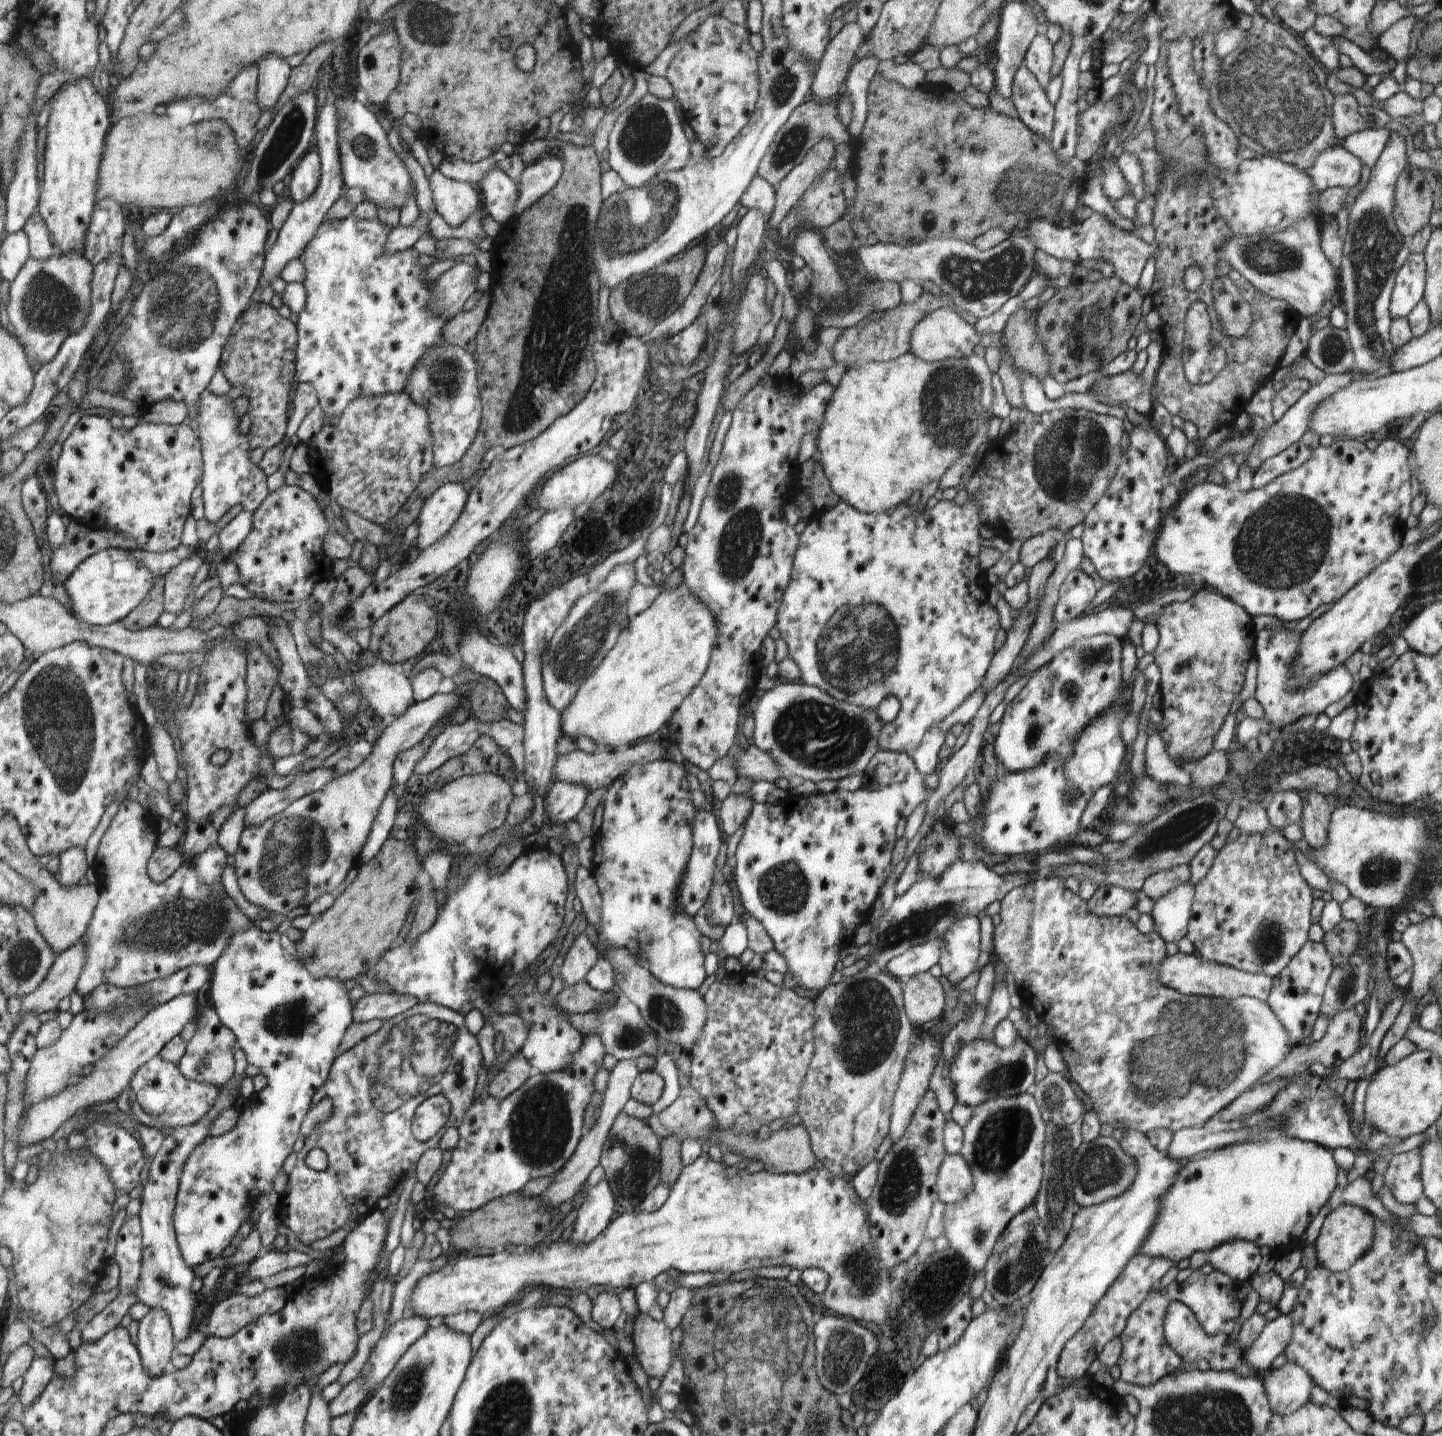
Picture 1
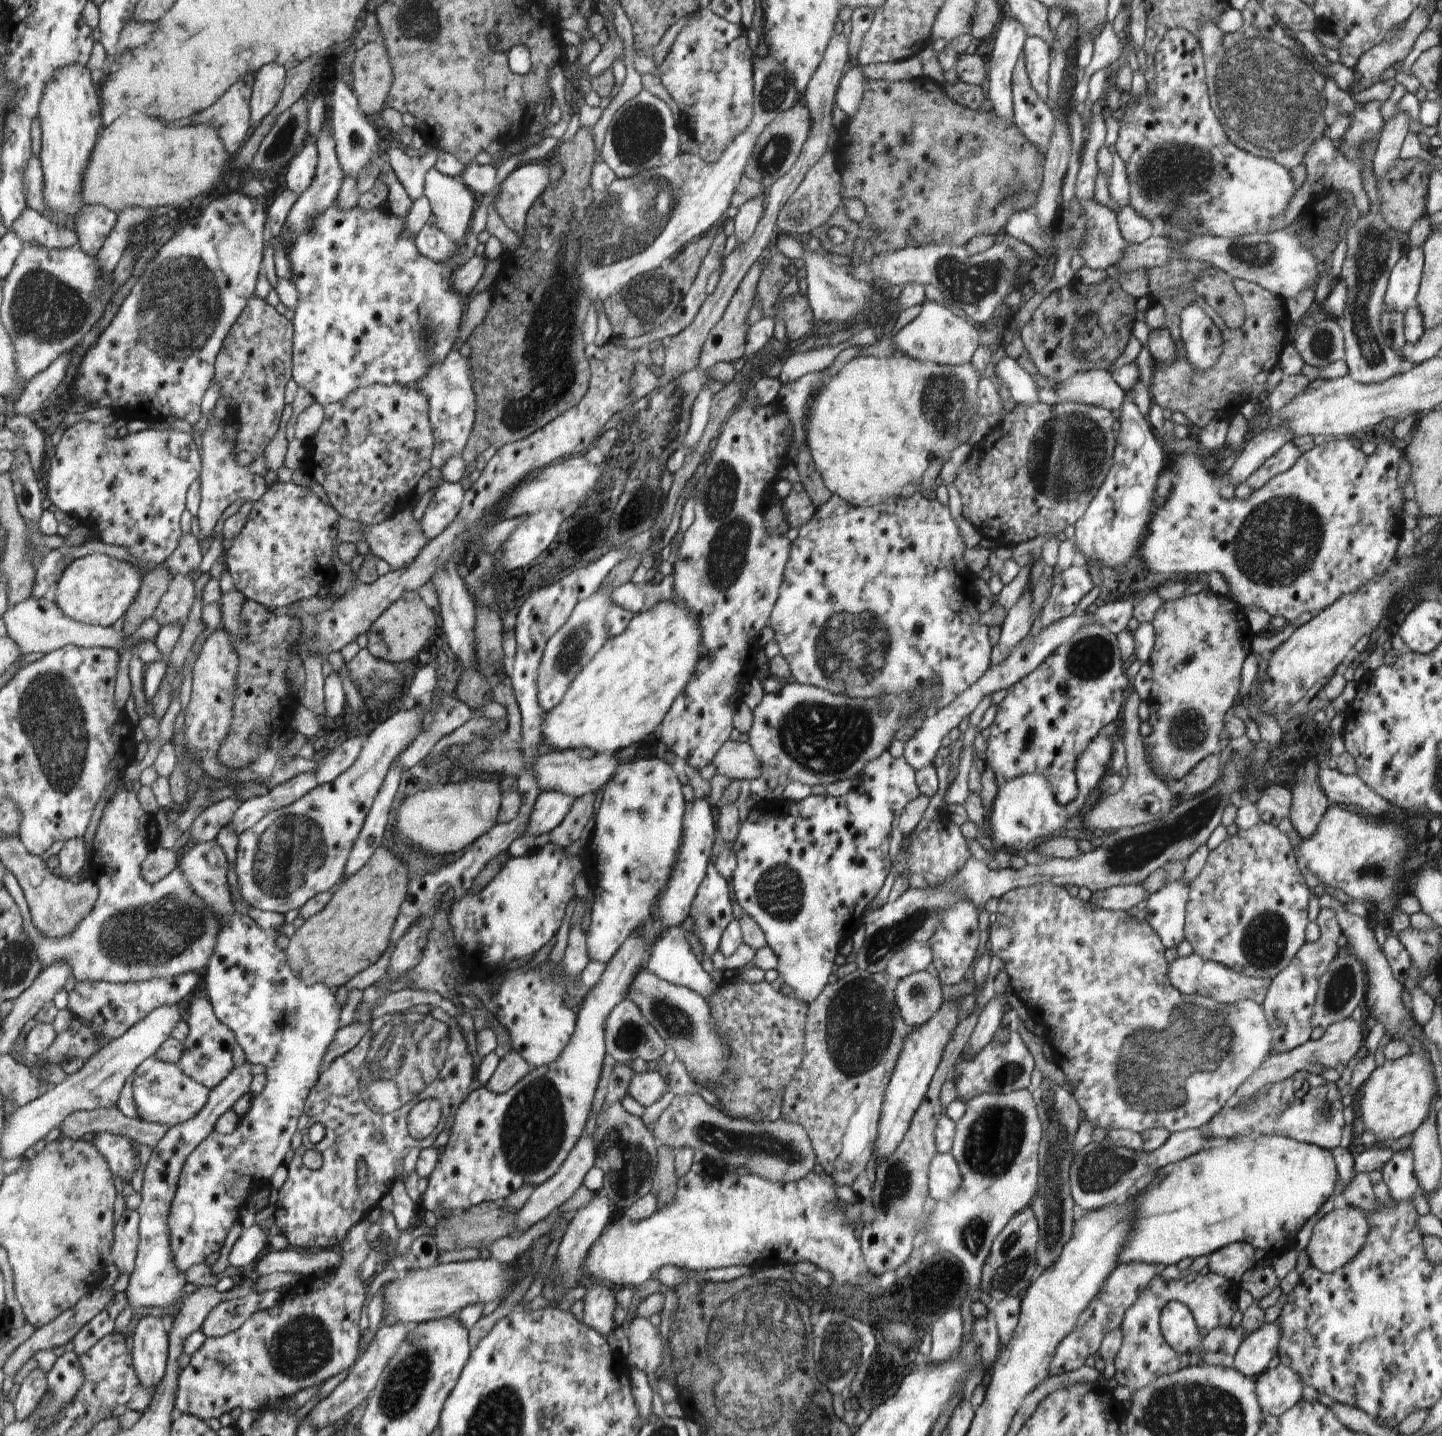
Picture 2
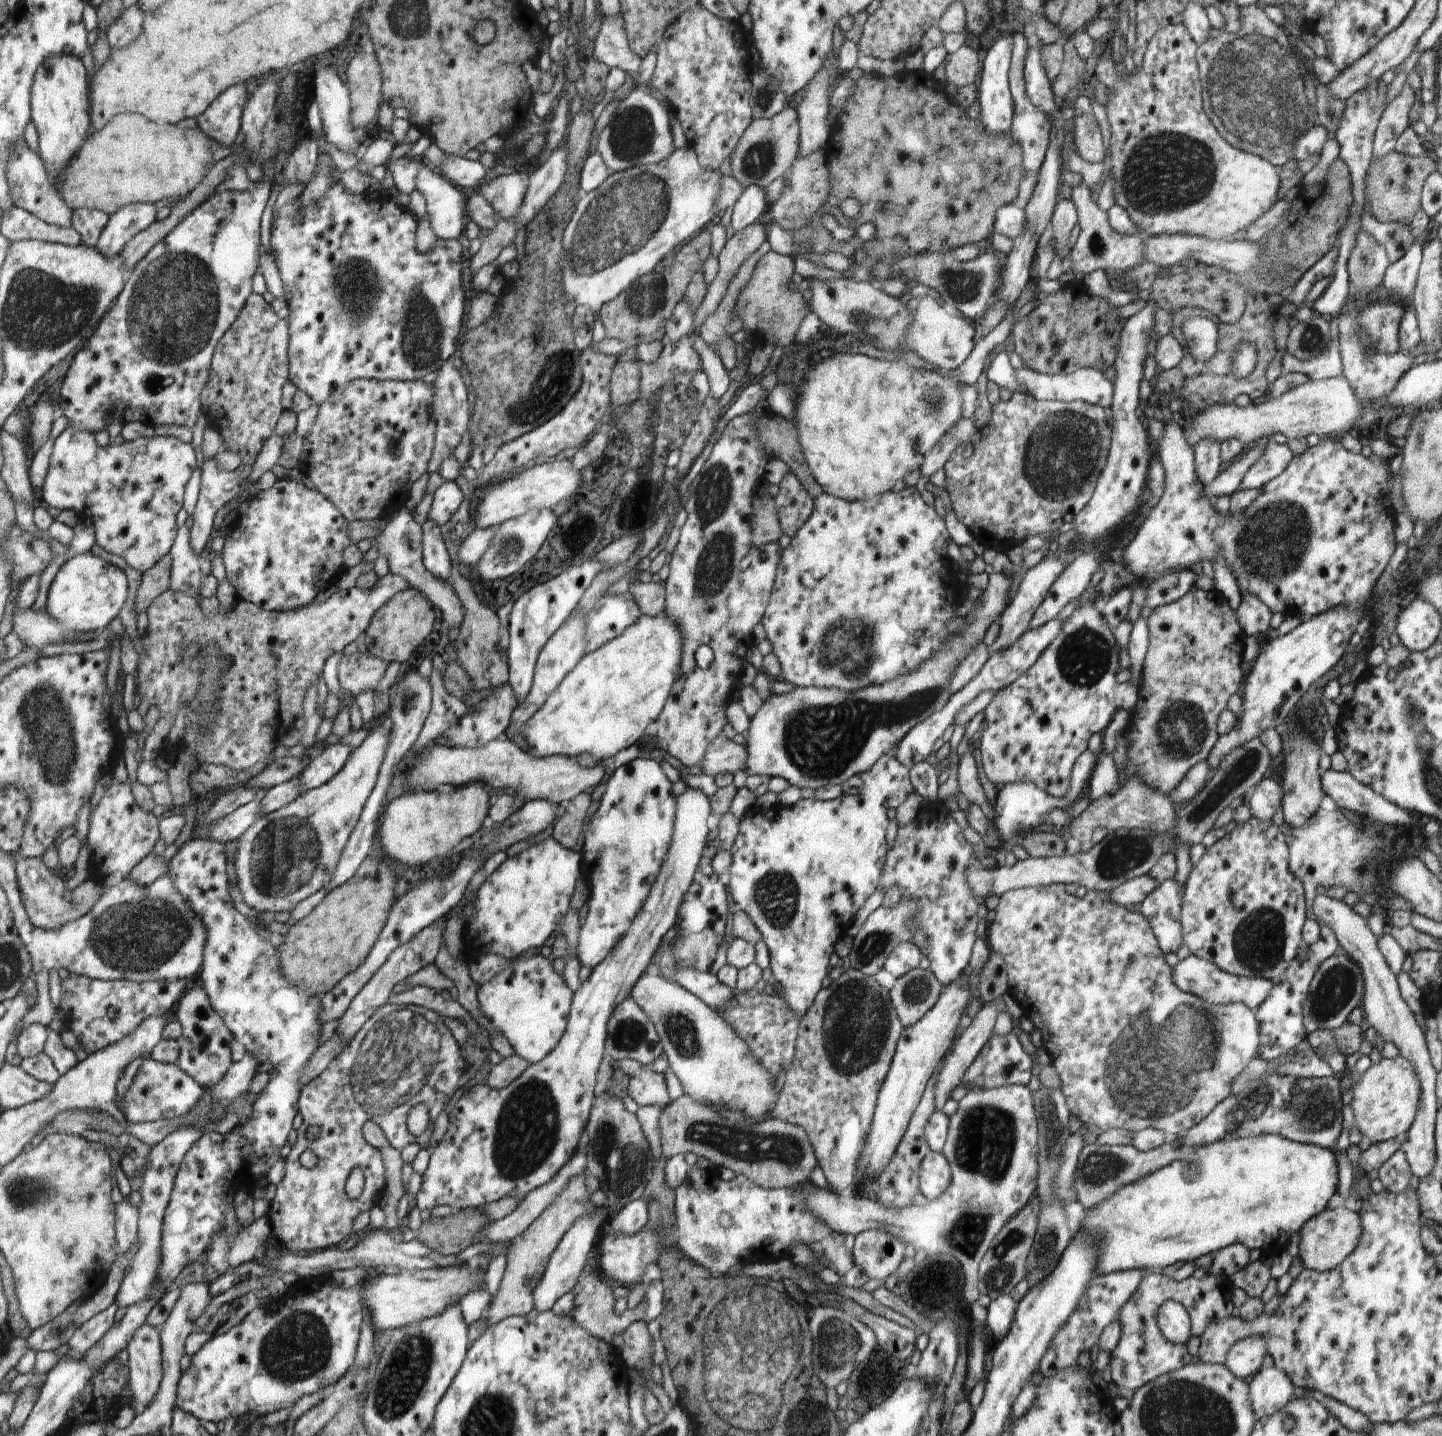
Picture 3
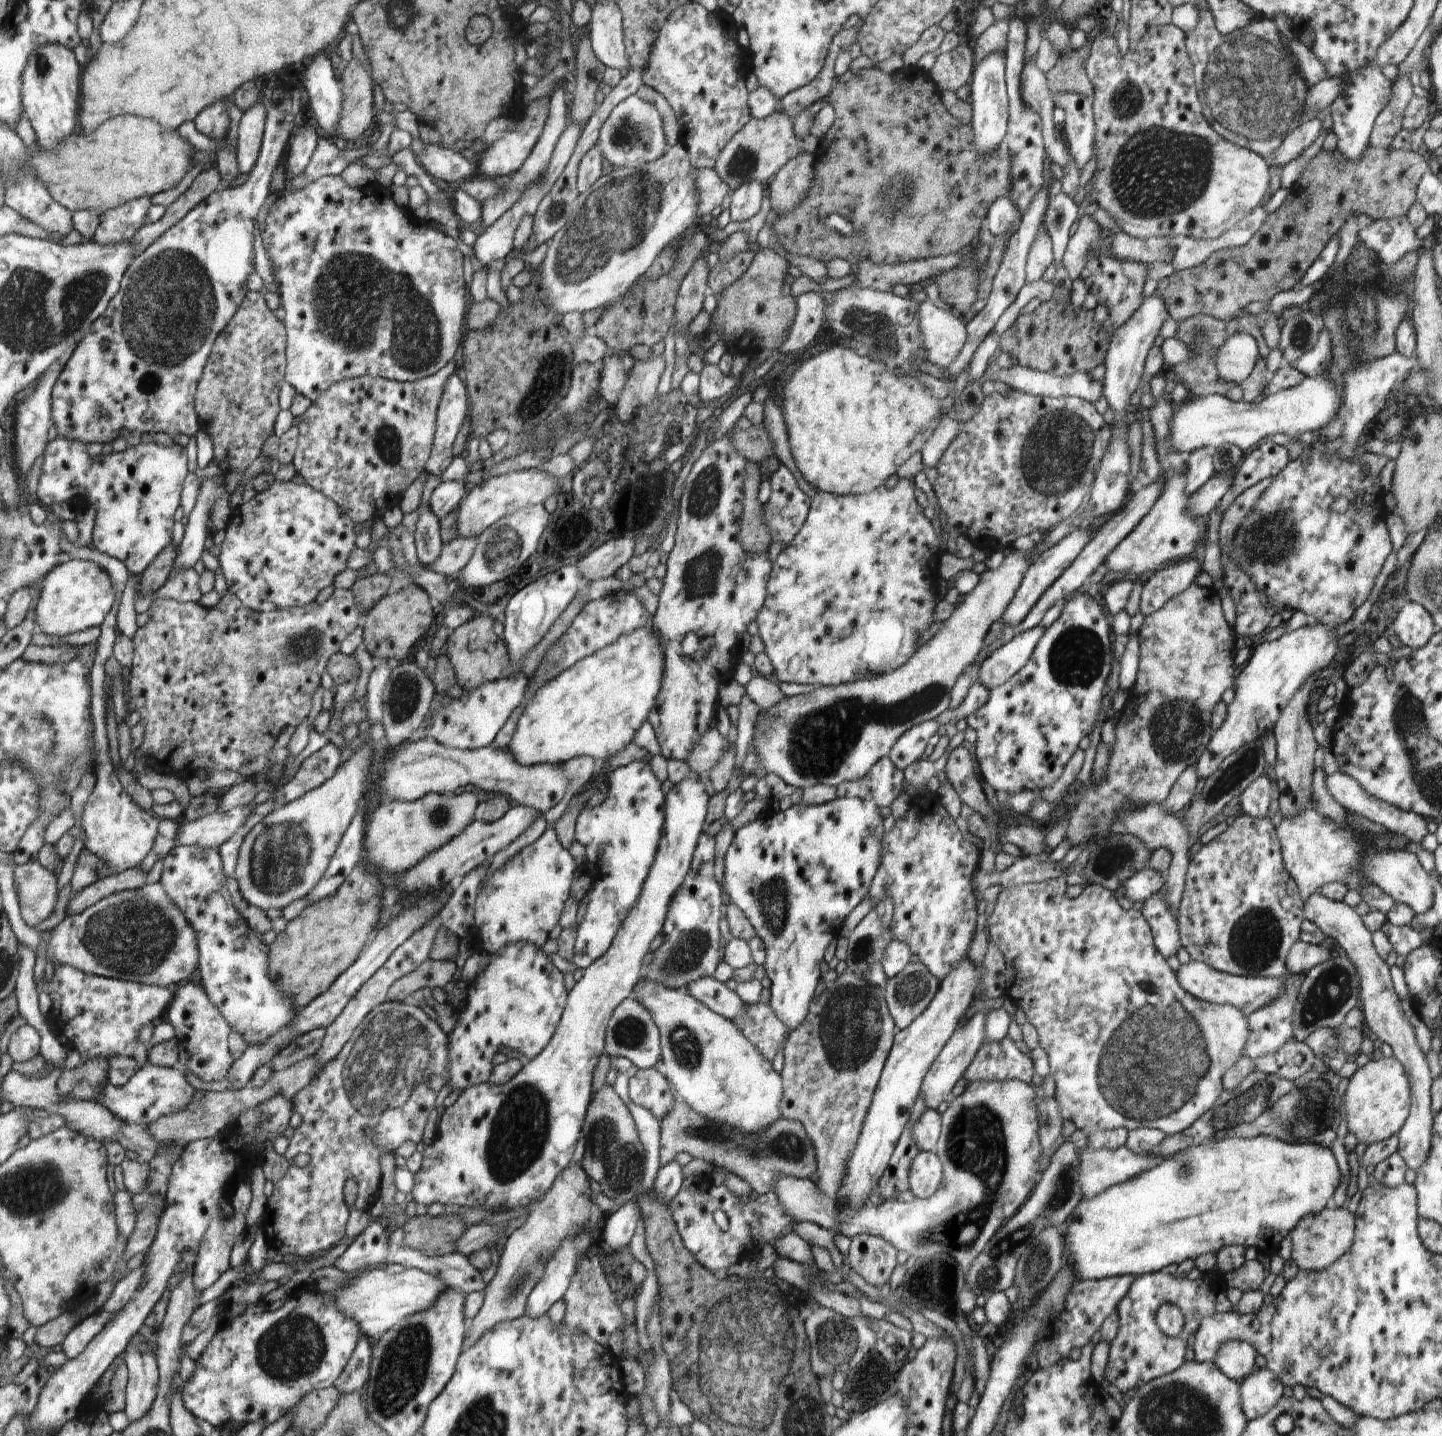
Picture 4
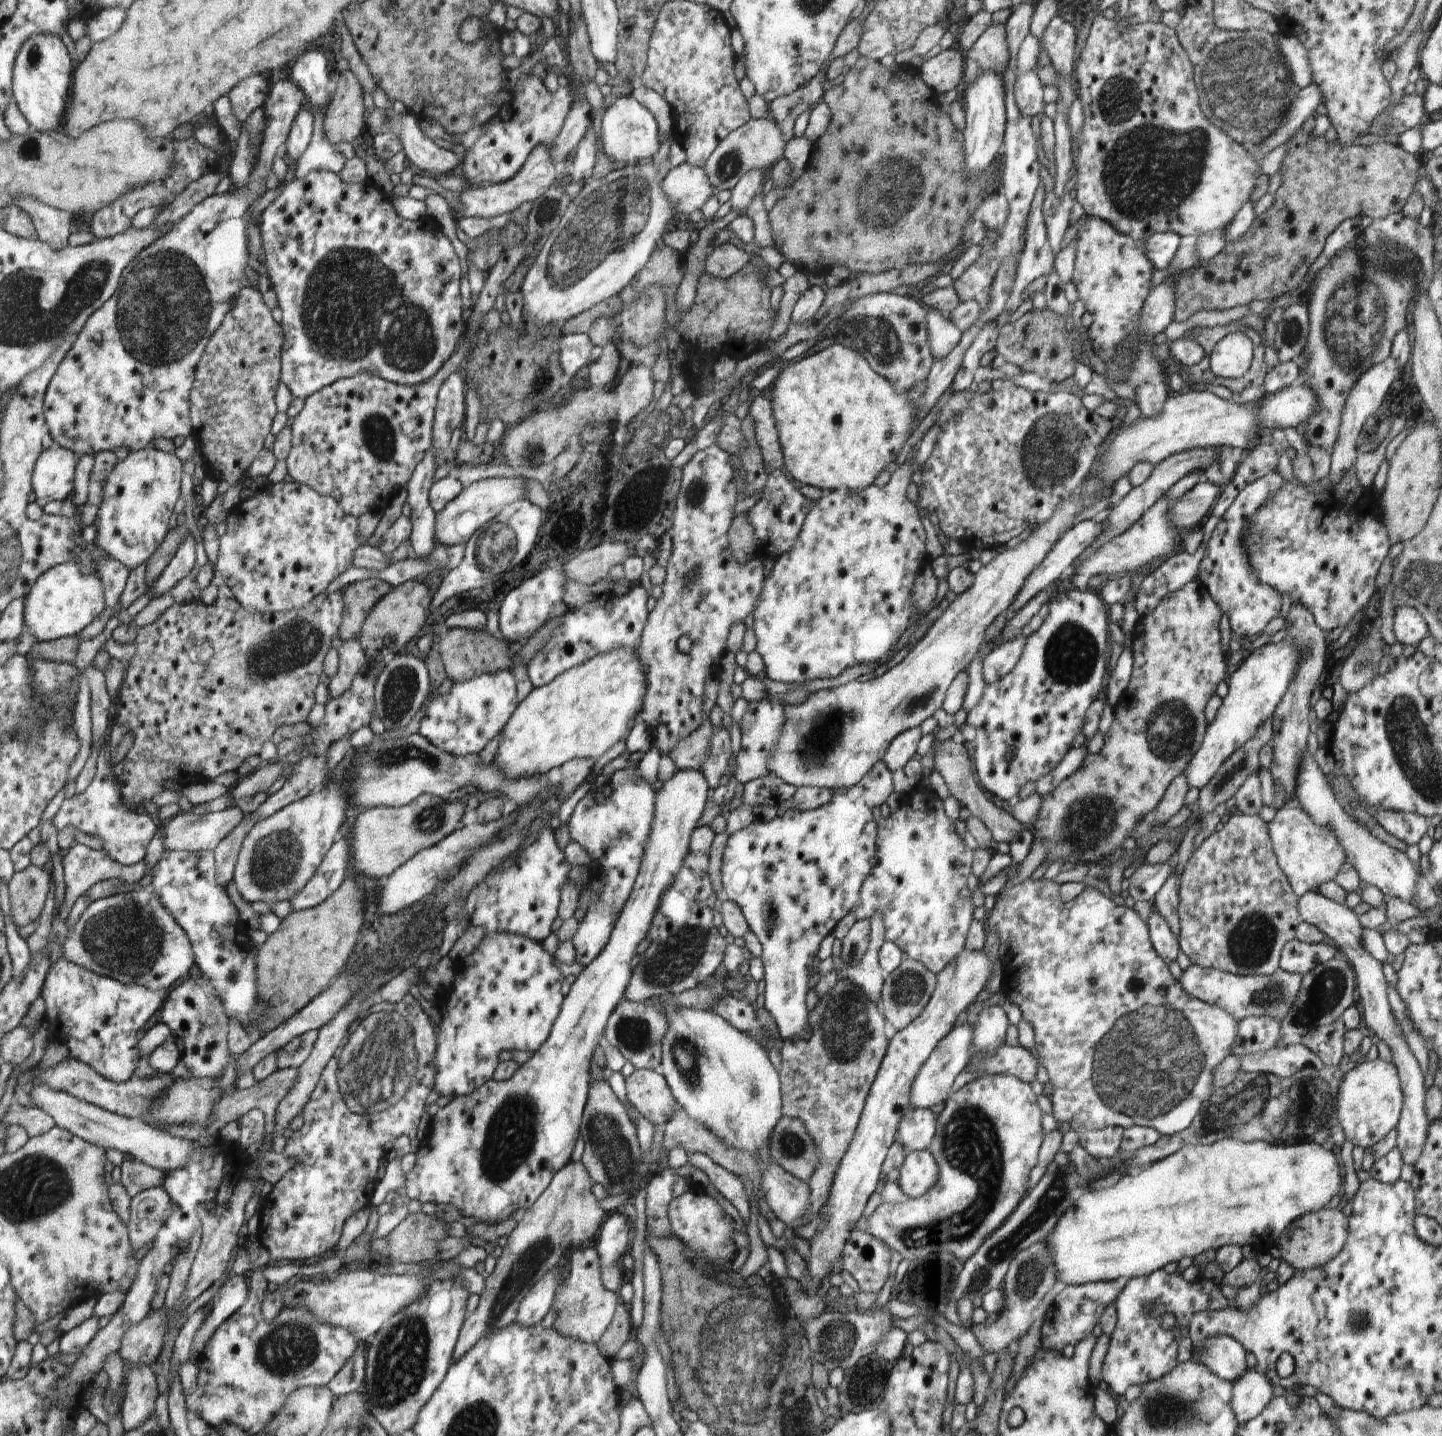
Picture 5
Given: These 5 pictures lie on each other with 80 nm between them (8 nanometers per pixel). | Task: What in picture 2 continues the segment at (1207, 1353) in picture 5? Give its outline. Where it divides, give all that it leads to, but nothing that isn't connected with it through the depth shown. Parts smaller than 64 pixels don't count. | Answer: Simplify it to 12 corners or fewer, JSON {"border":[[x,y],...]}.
{"border":[[1279,1322],[1264,1323],[1232,1354],[1232,1367],[1257,1378],[1278,1354]]}

